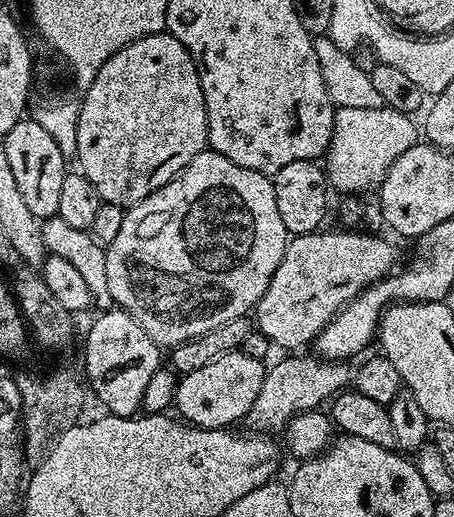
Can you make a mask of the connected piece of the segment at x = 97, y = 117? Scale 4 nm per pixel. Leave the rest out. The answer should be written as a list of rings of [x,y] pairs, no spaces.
[[[167,33],[147,35],[118,49],[118,53],[98,69],[98,77],[94,77],[83,95],[84,100],[78,103],[78,145],[74,159],[80,162],[78,169],[90,177],[103,202],[125,209],[132,207],[162,189],[162,185],[208,147],[206,101],[202,97],[200,74],[186,45],[182,45],[178,37]]]

